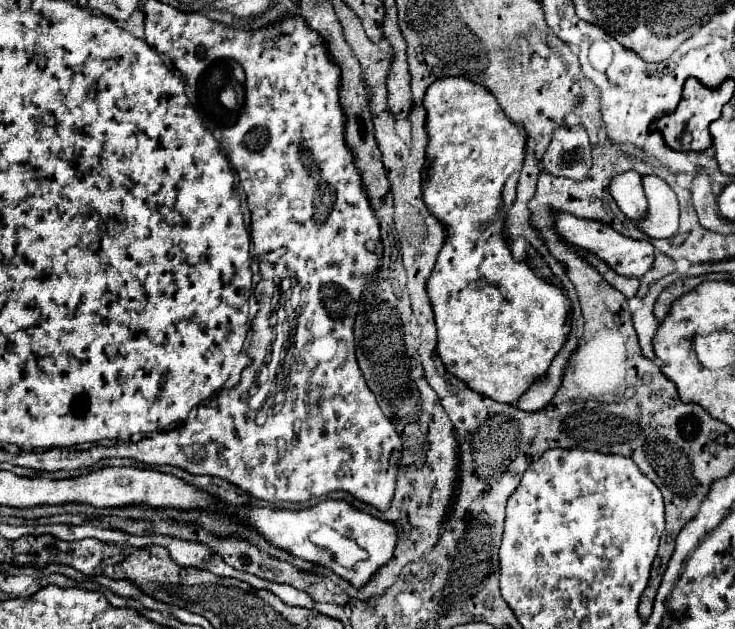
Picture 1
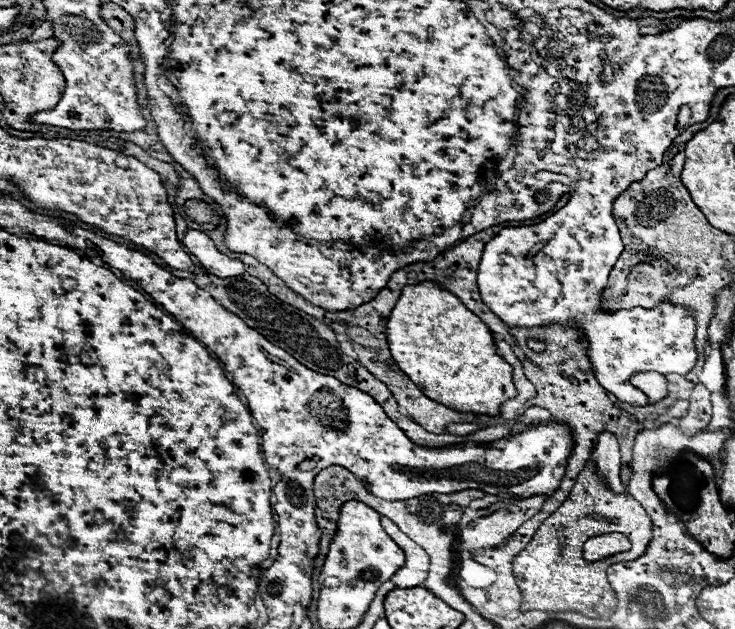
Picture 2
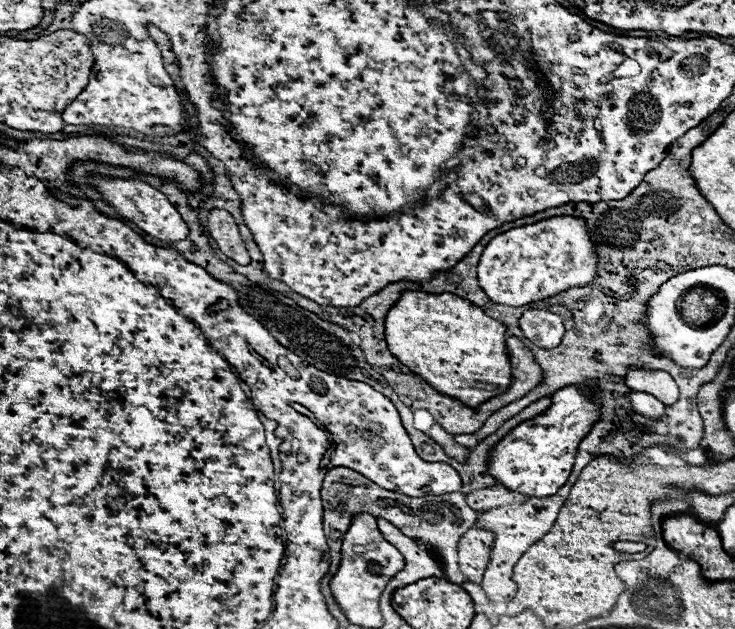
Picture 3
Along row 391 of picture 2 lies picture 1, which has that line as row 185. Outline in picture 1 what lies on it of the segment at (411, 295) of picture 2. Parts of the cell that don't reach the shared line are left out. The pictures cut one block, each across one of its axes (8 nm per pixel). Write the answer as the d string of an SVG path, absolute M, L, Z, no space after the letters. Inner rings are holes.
M458 76L438 78L424 96L426 110L426 164L428 180L422 182L426 208L446 230L446 240L438 252L438 262L426 282L426 292L434 310L438 342L436 350L448 374L454 374L470 390L496 402L516 402L526 388L540 378L570 332L570 302L558 286L538 278L524 260L516 260L502 234L502 218L514 204L516 180L524 162L526 134L502 112L498 100L484 86Z

